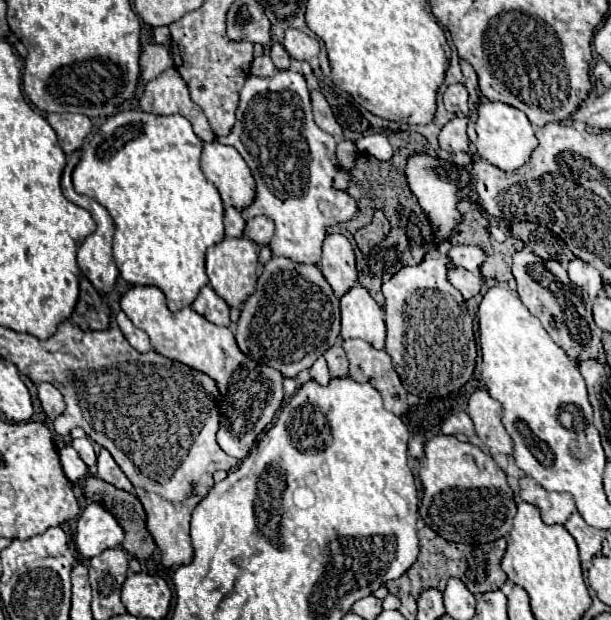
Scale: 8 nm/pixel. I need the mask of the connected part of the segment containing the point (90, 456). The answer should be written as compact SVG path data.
M77 438L76 439L76 447L75 451L79 453L79 457L89 465L89 467L93 467L95 465L95 451L93 451L93 443L91 443L91 439L85 438Z

